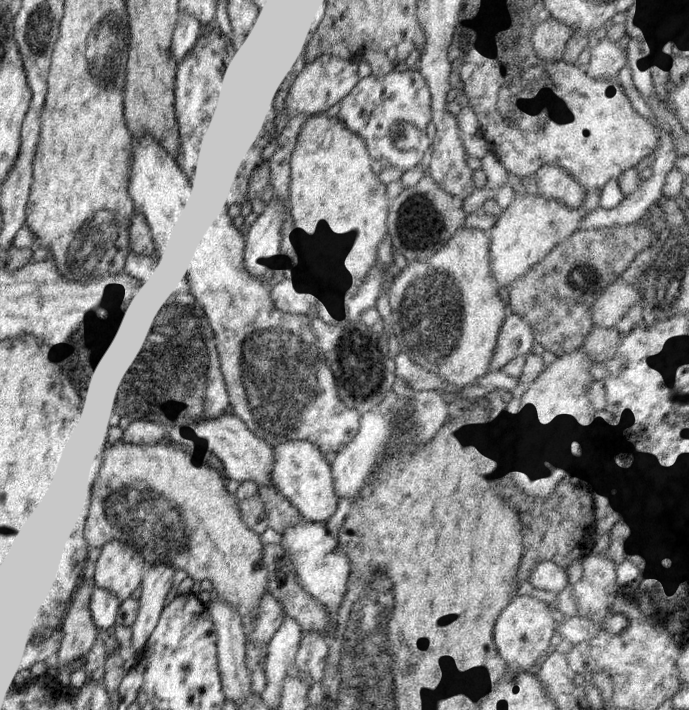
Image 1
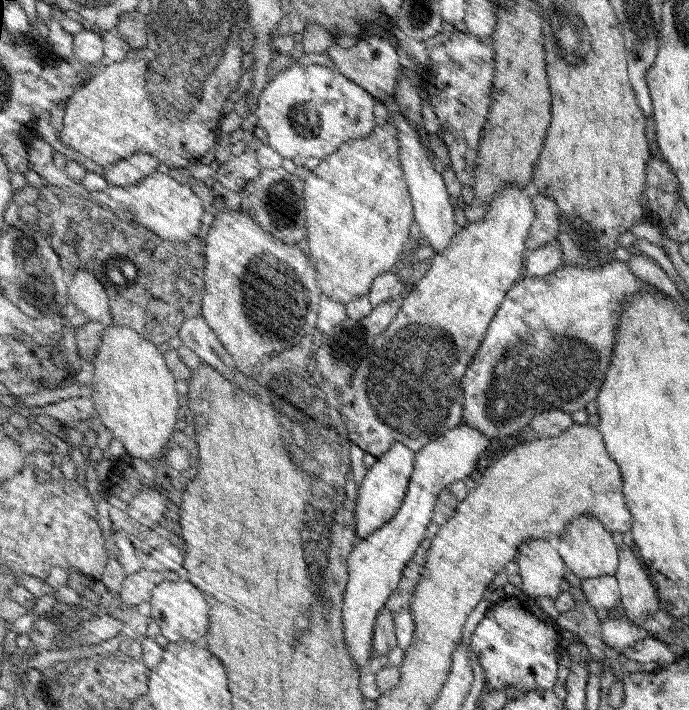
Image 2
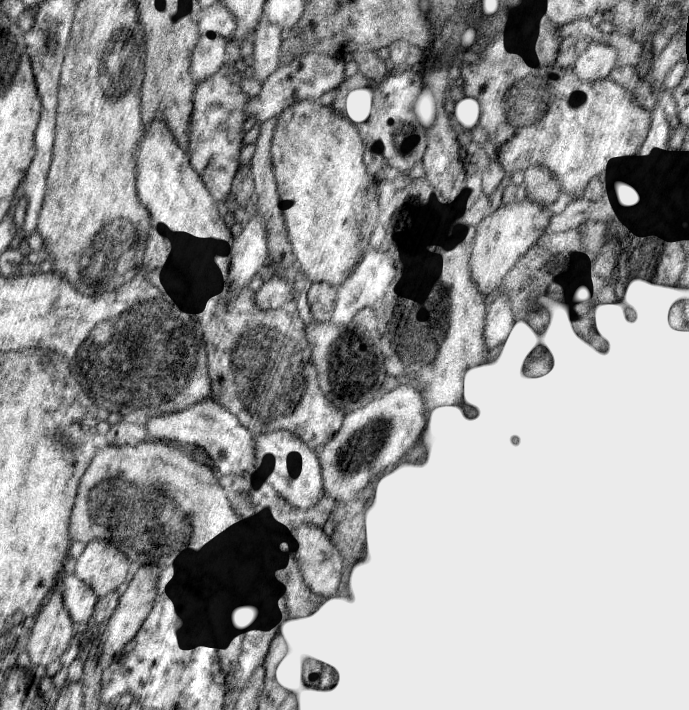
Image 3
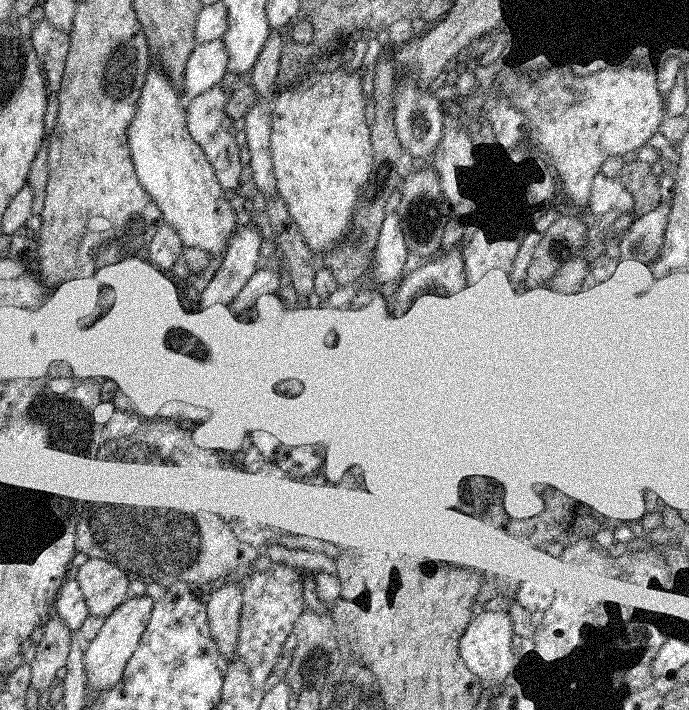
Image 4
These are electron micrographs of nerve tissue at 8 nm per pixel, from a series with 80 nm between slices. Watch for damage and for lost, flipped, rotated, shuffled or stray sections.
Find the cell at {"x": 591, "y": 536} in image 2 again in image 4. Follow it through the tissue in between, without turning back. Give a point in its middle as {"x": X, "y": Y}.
{"x": 103, "y": 585}

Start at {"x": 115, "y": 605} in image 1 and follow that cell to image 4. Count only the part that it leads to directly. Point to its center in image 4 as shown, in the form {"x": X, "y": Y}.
{"x": 71, "y": 605}

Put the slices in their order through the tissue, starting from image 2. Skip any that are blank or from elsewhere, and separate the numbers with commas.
2, 1, 3, 4

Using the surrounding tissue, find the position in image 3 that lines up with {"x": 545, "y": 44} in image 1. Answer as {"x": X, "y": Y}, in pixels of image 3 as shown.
{"x": 542, "y": 43}

